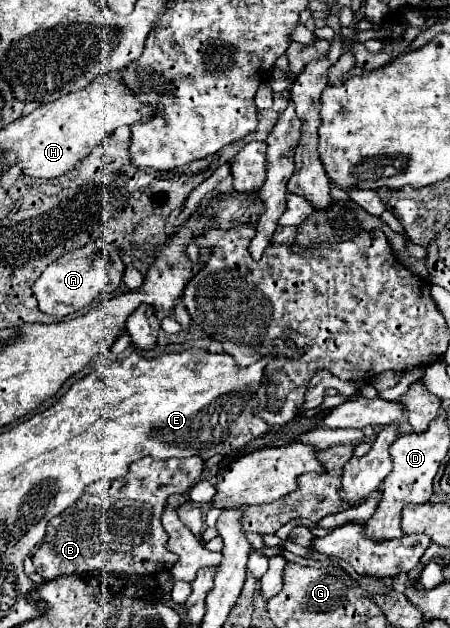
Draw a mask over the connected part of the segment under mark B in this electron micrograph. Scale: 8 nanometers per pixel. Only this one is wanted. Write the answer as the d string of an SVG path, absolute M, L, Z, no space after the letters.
M151 456L141 458L129 466L129 474L111 482L95 482L87 492L77 500L75 506L67 508L47 524L47 534L43 544L33 554L33 564L37 574L45 580L55 580L69 574L85 572L113 572L121 576L145 576L157 574L171 568L177 562L177 556L165 548L167 532L161 524L161 512L167 505L167 499L173 494L183 494L191 490L203 472L203 460L199 456L191 458L169 458L153 460Z

